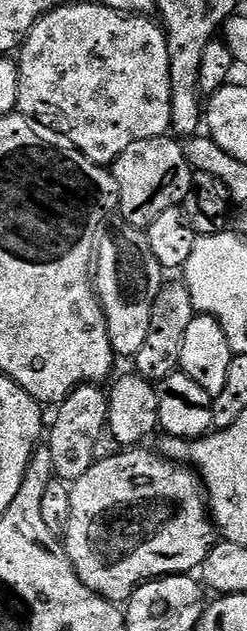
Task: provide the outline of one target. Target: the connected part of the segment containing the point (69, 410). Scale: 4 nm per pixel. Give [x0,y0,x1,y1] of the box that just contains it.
[49,384,108,483]

